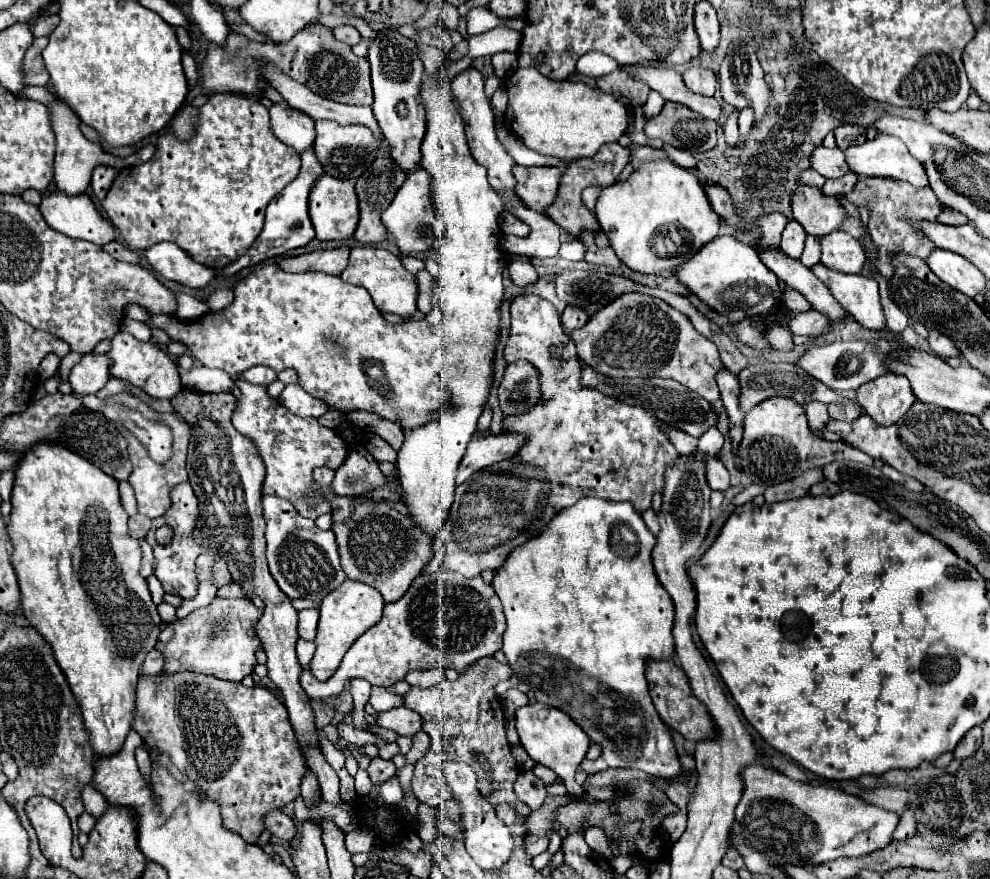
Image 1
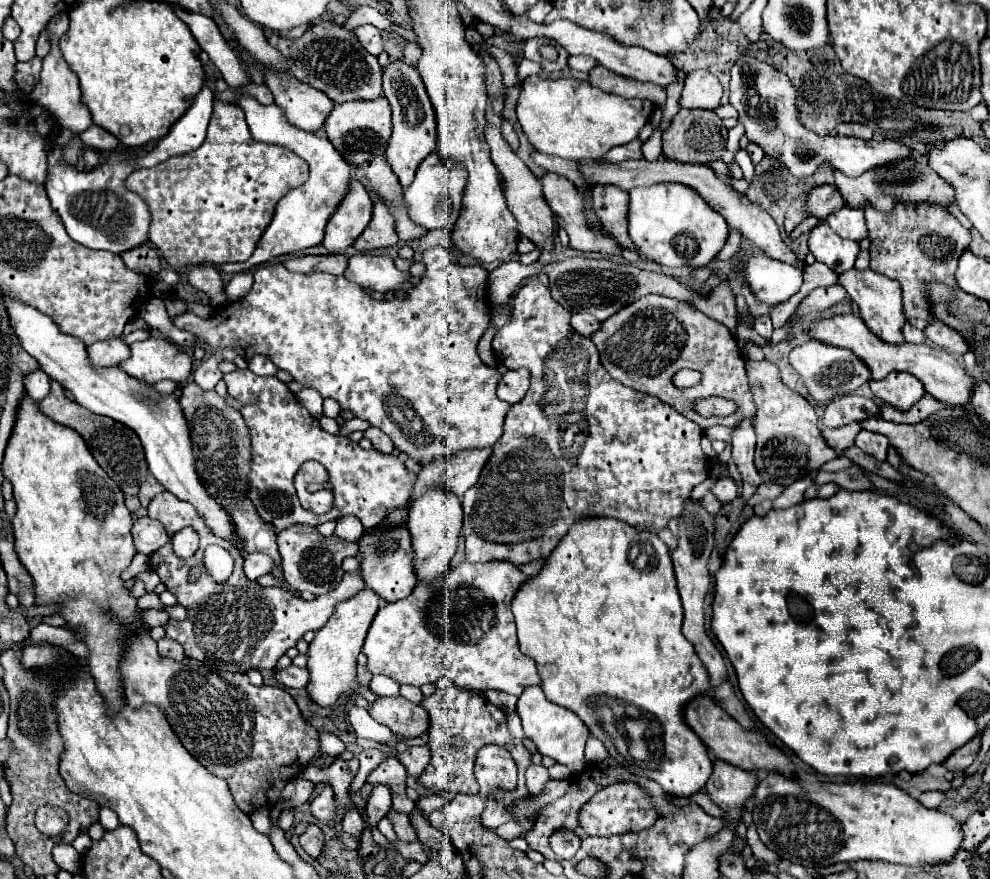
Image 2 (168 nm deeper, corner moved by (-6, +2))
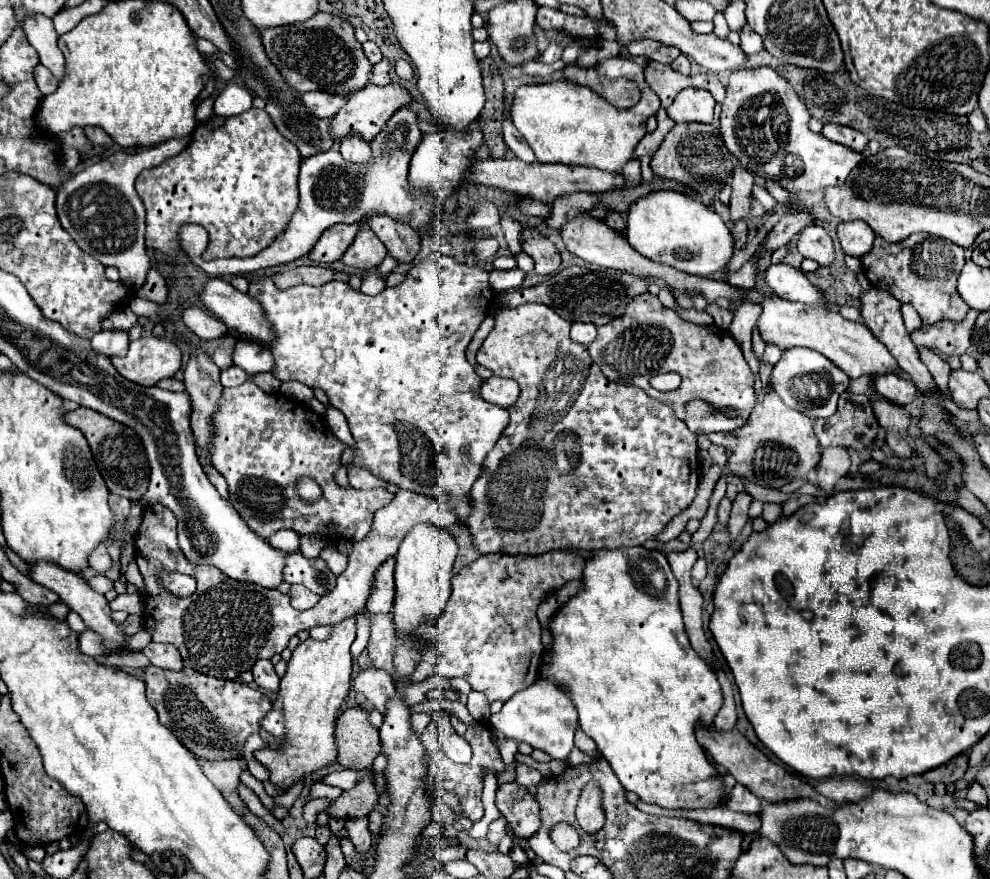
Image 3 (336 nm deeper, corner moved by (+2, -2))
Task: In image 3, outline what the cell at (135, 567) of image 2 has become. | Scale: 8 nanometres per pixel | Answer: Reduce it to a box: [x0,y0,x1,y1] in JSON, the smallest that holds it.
[88,575,114,593]

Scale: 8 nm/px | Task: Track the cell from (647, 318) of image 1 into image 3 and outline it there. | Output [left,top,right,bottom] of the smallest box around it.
[588,293,756,435]

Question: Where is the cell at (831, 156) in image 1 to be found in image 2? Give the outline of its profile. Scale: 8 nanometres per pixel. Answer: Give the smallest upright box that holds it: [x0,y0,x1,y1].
[834,153,954,211]

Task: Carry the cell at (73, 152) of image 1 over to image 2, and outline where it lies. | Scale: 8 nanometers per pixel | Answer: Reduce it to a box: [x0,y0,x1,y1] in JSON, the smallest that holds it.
[30,39,92,135]

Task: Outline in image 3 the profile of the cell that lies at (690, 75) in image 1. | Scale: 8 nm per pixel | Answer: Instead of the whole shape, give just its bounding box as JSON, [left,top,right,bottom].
[666,87,716,123]

